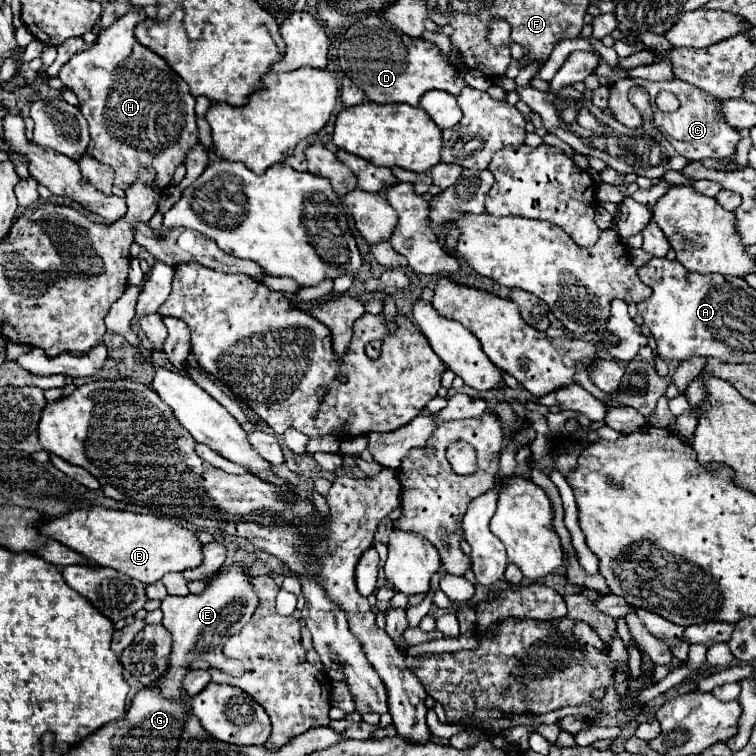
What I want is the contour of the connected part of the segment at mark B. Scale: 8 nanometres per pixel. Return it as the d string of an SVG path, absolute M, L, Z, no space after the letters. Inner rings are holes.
M93 506L89 510L75 510L65 516L45 520L41 524L41 532L53 536L95 564L113 568L143 584L159 582L167 572L185 572L203 562L203 544L195 532L181 524L147 514Z

